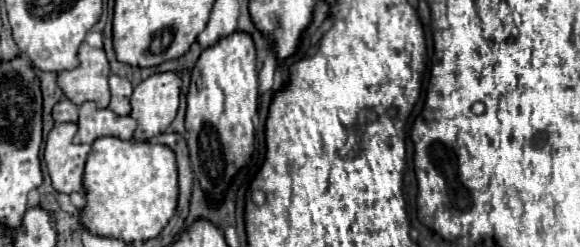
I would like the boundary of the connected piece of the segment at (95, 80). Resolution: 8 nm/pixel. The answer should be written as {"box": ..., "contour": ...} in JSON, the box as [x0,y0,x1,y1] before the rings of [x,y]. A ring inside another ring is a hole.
{"box":[58,43,110,107],"contour":[[[88,43],[80,45],[78,51],[80,65],[72,71],[62,71],[58,75],[58,85],[64,95],[82,105],[84,101],[94,101],[98,107],[108,107],[110,103],[110,63],[106,59],[104,49],[90,47]]]}

